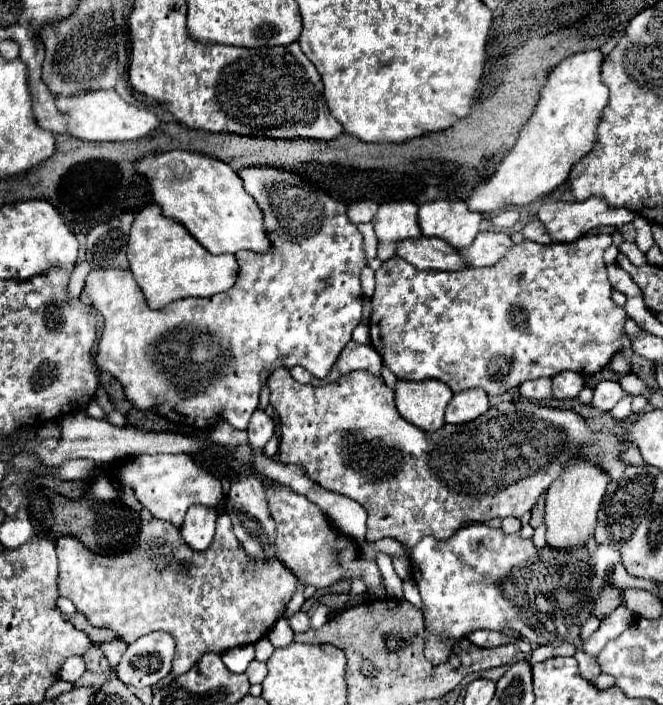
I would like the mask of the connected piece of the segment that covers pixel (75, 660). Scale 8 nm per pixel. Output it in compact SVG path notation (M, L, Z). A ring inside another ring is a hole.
M70 656L66 658L66 662L62 662L62 670L58 670L58 678L66 682L76 682L82 678L84 672L86 672L84 660L80 656Z

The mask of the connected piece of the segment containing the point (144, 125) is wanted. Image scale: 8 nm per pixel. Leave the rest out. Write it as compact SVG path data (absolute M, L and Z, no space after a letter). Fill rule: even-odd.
M96 90L88 94L78 94L72 98L56 98L56 106L60 112L70 116L70 136L86 140L86 142L122 142L122 140L138 140L158 128L160 120L146 108L138 108L120 98L116 90Z

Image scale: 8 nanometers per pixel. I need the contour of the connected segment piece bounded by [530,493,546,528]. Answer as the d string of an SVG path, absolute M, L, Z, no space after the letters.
M545 493L540 496L538 504L536 504L536 506L534 506L534 510L532 510L532 520L530 520L530 526L532 526L532 528L538 528L538 526L544 522L545 496Z

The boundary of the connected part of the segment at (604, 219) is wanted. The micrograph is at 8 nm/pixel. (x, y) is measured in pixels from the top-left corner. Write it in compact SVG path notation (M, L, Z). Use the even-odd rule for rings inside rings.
M604 198L586 202L550 202L540 208L538 218L544 222L552 242L574 242L600 226L614 226L614 206Z

